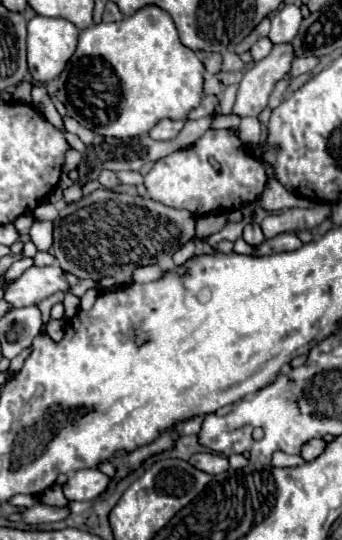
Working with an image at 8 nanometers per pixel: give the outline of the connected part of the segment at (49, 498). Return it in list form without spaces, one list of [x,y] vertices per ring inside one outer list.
[[[52,485],[50,489],[46,489],[46,491],[40,495],[40,501],[46,503],[46,505],[56,505],[56,507],[68,503],[66,497],[62,495],[62,487],[60,487],[60,485]]]

